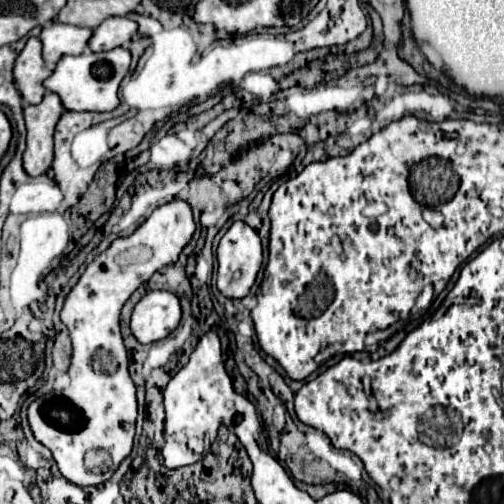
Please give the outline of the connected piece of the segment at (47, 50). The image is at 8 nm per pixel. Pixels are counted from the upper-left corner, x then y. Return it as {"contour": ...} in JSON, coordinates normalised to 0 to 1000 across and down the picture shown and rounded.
{"contour":[[[99,42],[83,54],[83,113],[95,129],[111,129],[123,109],[159,109],[183,73],[183,58]]]}

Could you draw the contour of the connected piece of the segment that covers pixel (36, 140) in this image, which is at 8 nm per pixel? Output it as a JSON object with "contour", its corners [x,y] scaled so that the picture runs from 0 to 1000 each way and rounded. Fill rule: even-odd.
{"contour":[[[91,181],[83,204],[52,208],[52,296],[48,296],[48,339],[63,351],[83,347],[99,335],[107,304],[103,304],[103,268],[115,236],[127,224],[127,208],[119,192],[103,181]]]}

